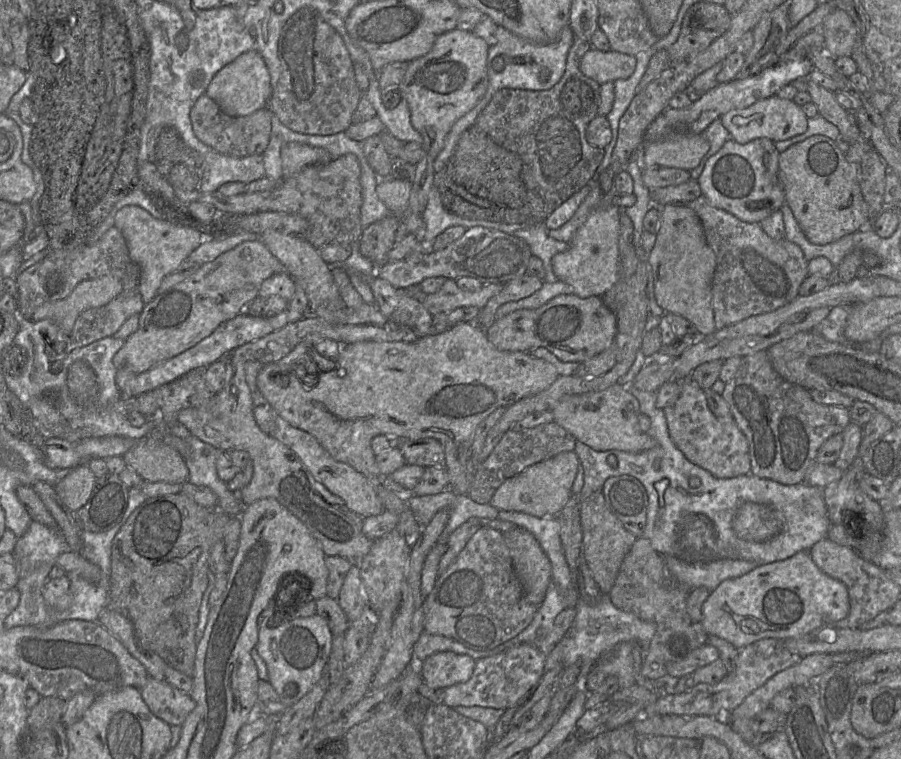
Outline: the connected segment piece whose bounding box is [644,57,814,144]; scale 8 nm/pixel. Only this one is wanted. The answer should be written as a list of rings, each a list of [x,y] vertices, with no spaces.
[[[808,57],[792,61],[779,61],[756,75],[750,75],[745,79],[734,78],[729,82],[718,84],[706,93],[695,95],[692,105],[685,109],[667,108],[664,110],[647,128],[644,144],[656,142],[678,133],[701,134],[724,113],[730,110],[743,109],[758,100],[772,97],[785,85],[798,79],[806,79],[813,69],[811,59]]]

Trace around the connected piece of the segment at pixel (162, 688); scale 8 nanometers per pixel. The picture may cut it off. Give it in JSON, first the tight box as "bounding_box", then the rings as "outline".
{"bounding_box":[140,677,196,726],"outline":[[[149,677],[140,692],[149,710],[170,726],[182,726],[196,707],[189,693],[180,691],[166,680]]]}

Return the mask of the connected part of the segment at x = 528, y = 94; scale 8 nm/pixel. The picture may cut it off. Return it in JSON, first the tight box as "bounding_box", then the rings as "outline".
{"bounding_box":[474,37,604,223],"outline":[[[575,37],[567,54],[565,72],[556,85],[543,91],[510,88],[498,90],[476,119],[474,126],[521,159],[521,179],[531,223],[544,222],[557,207],[594,179],[604,159],[604,149],[591,145],[586,139],[587,126],[598,115],[601,103],[600,84],[580,70],[580,60],[591,48],[590,42]]]}

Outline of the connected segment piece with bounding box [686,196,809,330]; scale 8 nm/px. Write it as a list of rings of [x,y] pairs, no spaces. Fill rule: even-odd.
[[[699,197],[686,204],[699,217],[707,244],[716,256],[712,308],[717,330],[751,316],[775,311],[793,301],[808,274],[801,248],[785,239],[770,238],[757,223],[742,222]]]

